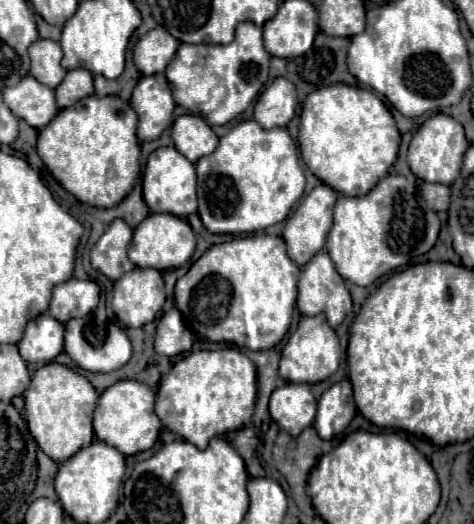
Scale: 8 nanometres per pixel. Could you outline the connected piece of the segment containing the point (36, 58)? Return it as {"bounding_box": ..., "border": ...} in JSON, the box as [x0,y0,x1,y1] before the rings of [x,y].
{"bounding_box":[29,40,65,88],"border":[[[37,40],[29,48],[29,58],[31,58],[31,74],[39,82],[47,84],[49,88],[55,88],[63,80],[65,70],[59,64],[63,58],[63,50],[57,42]]]}

